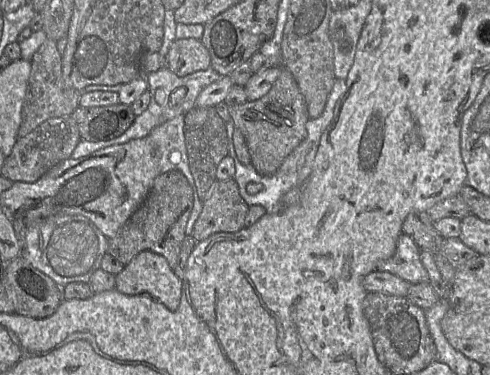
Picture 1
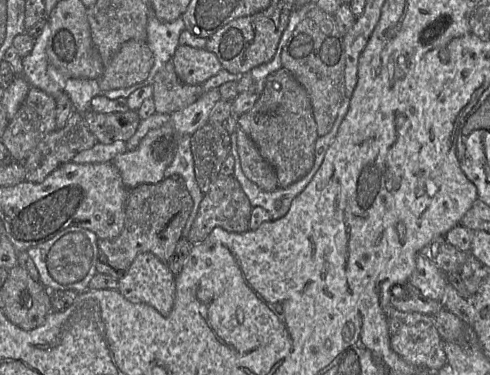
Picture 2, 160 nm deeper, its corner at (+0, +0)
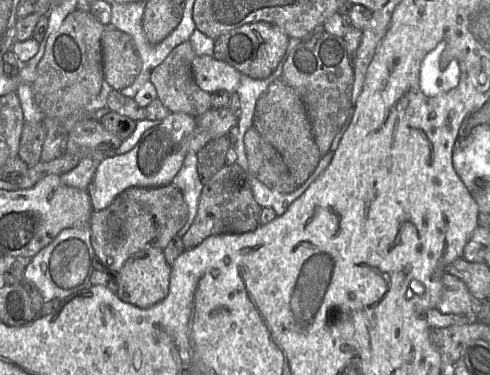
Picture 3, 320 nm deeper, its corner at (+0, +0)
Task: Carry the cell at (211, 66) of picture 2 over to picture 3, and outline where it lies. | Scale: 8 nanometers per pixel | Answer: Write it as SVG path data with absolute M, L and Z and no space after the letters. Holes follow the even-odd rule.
M196 55L192 62L192 73L196 84L210 94L221 90L236 93L242 75L231 65L205 55Z

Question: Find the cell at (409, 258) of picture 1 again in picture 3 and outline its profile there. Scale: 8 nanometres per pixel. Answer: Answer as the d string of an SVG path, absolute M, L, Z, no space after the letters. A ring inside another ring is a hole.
M445 272L442 277L443 291L437 305L442 313L470 316L472 294L455 276Z

